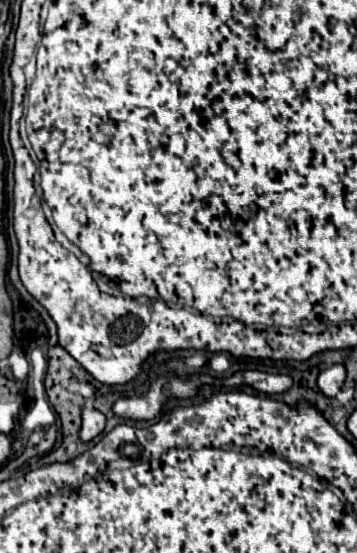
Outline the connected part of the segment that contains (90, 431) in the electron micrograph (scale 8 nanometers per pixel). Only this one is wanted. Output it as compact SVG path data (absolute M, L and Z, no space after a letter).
M83 408L83 422L79 430L81 442L89 444L97 434L103 432L103 428L105 428L105 416L95 408Z

